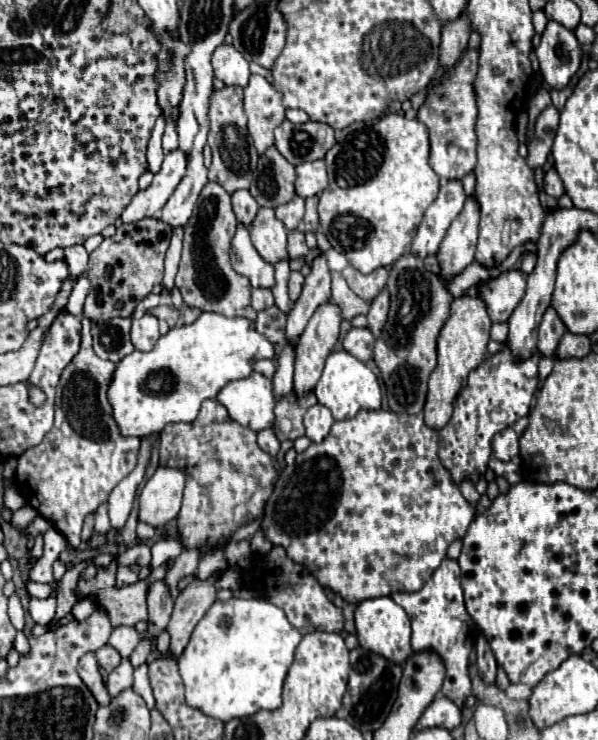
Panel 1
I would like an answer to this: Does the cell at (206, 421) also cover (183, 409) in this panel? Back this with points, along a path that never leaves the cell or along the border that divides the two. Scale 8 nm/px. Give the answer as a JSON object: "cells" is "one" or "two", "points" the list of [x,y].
{"cells":"two","points":[[159,434],[170,423],[191,423],[198,417],[202,403],[208,399],[216,398]]}

